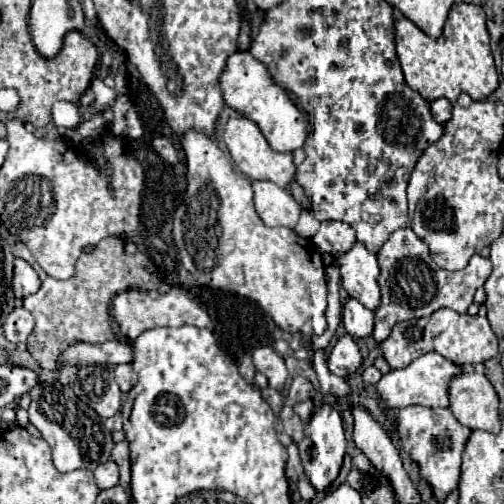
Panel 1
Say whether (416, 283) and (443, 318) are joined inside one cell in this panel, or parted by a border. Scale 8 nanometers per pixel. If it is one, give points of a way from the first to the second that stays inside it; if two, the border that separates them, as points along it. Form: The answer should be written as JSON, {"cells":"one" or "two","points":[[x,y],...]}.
{"cells":"two","points":[[378,343],[387,339],[394,325],[400,321],[415,321],[428,318],[434,311],[443,308],[467,314]]}

